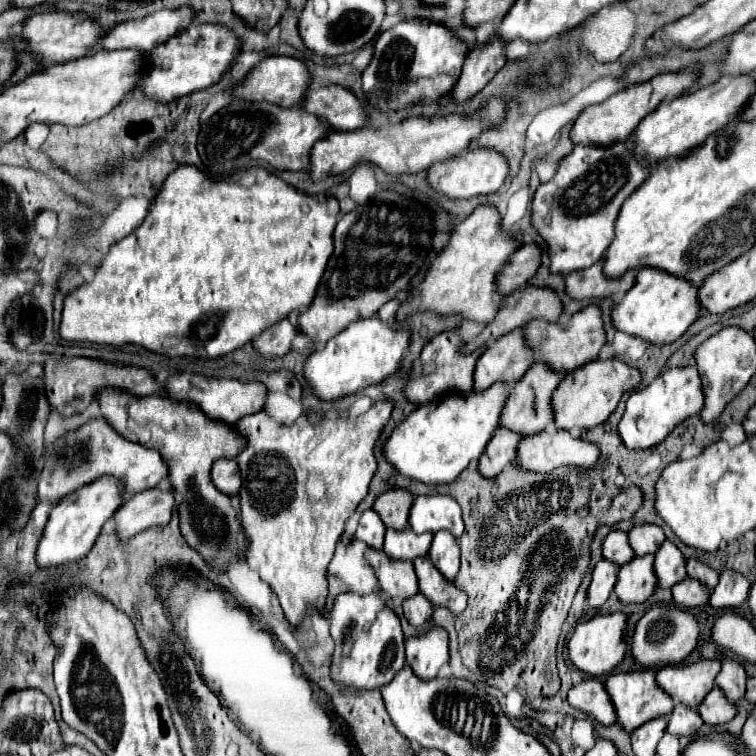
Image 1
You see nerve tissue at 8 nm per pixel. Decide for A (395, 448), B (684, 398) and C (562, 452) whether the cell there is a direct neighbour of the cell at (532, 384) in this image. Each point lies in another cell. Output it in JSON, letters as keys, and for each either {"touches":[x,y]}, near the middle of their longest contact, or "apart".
{"A":{"touches":[502,407]},"B":"apart","C":{"touches":[538,432]}}

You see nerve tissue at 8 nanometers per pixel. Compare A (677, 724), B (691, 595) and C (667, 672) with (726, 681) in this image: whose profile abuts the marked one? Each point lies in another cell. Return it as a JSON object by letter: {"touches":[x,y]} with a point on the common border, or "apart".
{"A":"apart","B":"apart","C":{"touches":[717,674]}}

